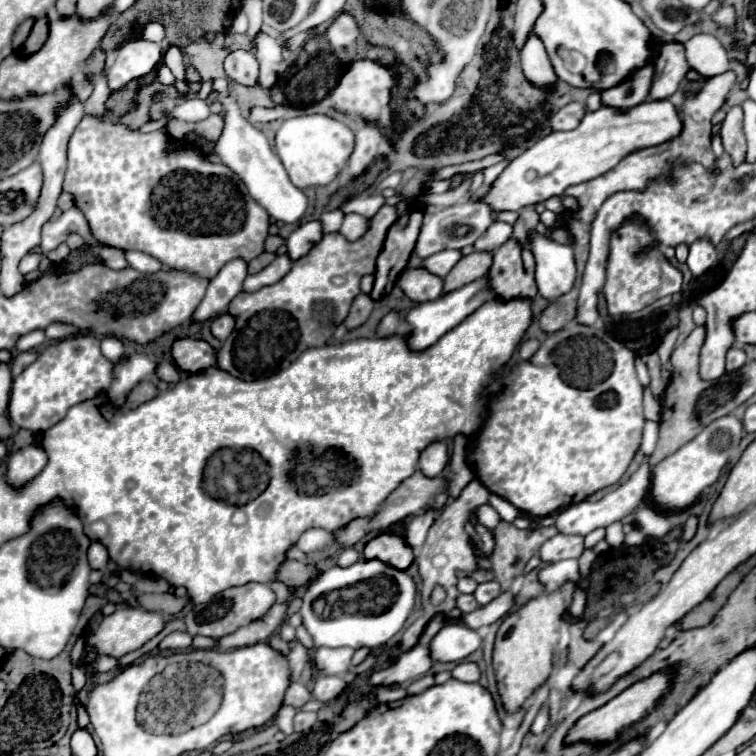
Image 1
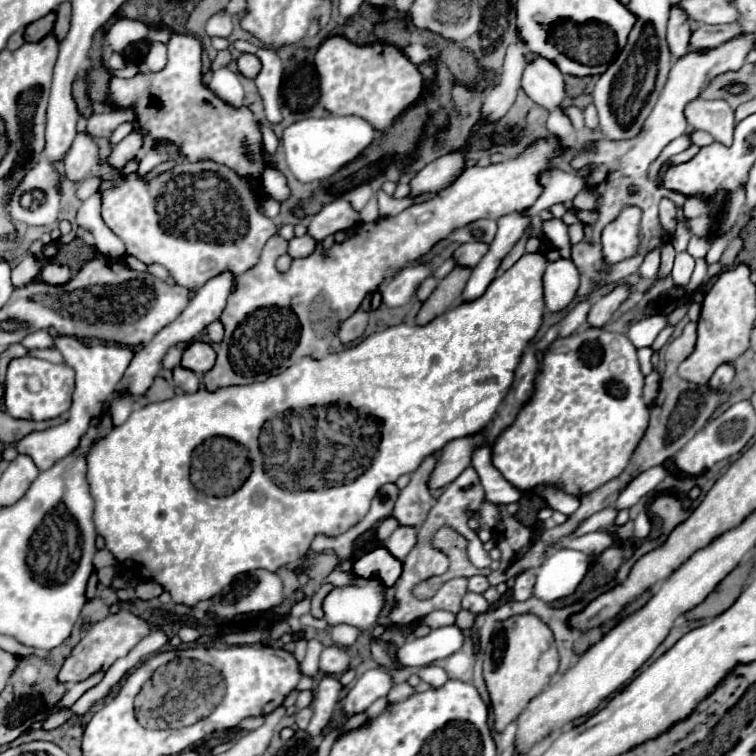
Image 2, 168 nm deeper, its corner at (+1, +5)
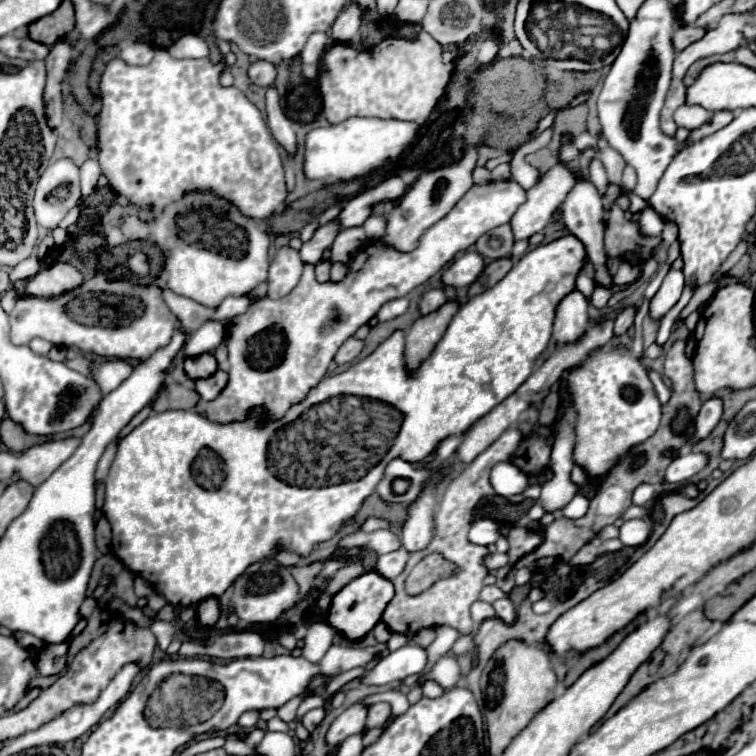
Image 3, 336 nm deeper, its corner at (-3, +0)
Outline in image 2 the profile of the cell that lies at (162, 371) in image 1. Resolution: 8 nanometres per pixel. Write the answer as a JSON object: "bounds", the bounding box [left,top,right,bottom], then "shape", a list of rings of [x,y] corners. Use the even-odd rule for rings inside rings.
{"bounds":[173,367,201,393],"shape":[[[175,367],[173,379],[175,379],[175,385],[181,387],[183,391],[187,391],[187,393],[195,393],[201,387],[201,379],[193,371],[187,371],[185,367]]]}

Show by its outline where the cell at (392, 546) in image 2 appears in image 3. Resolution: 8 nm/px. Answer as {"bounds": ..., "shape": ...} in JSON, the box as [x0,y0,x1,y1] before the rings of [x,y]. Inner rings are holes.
{"bounds":[377,546,409,580],"shape":[[[401,546],[401,548],[397,548],[397,550],[389,552],[389,554],[379,556],[379,560],[377,560],[377,572],[381,576],[389,578],[389,580],[395,580],[403,572],[407,560],[409,560],[409,552]]]}

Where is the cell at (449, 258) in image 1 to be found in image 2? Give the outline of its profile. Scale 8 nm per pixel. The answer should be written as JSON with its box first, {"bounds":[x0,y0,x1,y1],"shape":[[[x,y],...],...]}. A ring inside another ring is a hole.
{"bounds":[381,265,431,307],"shape":[[[411,265],[405,267],[403,271],[399,271],[399,275],[395,275],[391,281],[387,281],[381,289],[381,297],[383,303],[387,307],[401,307],[405,305],[411,295],[415,293],[415,289],[419,287],[419,283],[423,279],[427,279],[431,275],[431,269],[427,265]]]}

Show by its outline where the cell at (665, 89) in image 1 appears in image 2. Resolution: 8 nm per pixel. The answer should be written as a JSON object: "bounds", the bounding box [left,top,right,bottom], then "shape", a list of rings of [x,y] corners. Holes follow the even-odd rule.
{"bounds":[667,5,689,57],"shape":[[[671,5],[671,17],[669,17],[669,27],[667,27],[667,41],[669,49],[675,57],[683,57],[689,51],[689,15],[677,5]]]}

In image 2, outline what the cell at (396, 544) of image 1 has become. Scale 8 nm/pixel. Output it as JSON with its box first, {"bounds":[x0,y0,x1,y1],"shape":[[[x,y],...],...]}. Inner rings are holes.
{"bounds":[353,547,401,587],"shape":[[[383,547],[365,553],[361,559],[355,561],[353,565],[353,575],[371,579],[373,575],[381,579],[385,587],[393,587],[395,581],[401,575],[401,563]]]}

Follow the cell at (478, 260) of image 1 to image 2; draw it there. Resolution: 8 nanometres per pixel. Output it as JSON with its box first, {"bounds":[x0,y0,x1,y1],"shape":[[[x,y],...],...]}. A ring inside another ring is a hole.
{"bounds":[415,267,471,325],"shape":[[[455,267],[445,279],[441,279],[439,285],[437,285],[437,289],[431,293],[431,297],[419,309],[419,313],[415,317],[415,323],[417,325],[427,325],[435,317],[443,315],[461,297],[469,275],[471,275],[469,269]]]}

